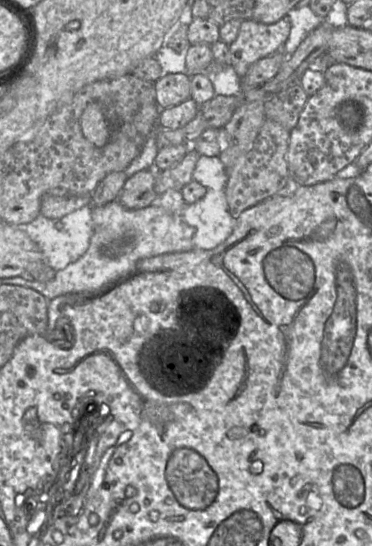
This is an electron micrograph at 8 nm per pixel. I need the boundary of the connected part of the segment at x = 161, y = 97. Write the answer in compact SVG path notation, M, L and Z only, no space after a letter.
M165 73L154 82L160 109L176 106L190 98L190 78L186 73Z

